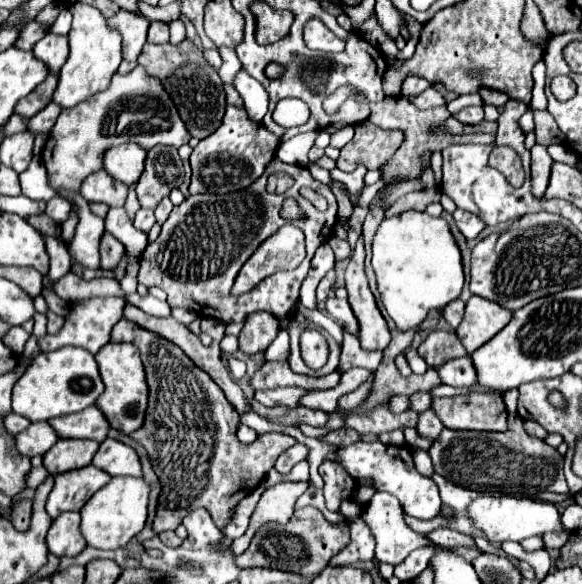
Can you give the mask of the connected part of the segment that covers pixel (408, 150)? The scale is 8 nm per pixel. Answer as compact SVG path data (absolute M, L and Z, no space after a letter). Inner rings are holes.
M388 96L382 102L370 104L370 118L368 120L376 126L404 132L404 142L398 148L398 152L392 156L392 160L388 160L384 166L380 166L382 180L386 182L386 186L392 186L396 182L418 180L424 172L424 162L422 162L424 152L436 152L436 150L440 152L442 148L452 146L452 144L492 144L494 142L492 134L462 134L460 136L460 134L444 132L444 130L440 130L440 126L446 120L446 106L432 108L432 110L418 110L418 108L414 108L414 104L410 104L402 96Z

